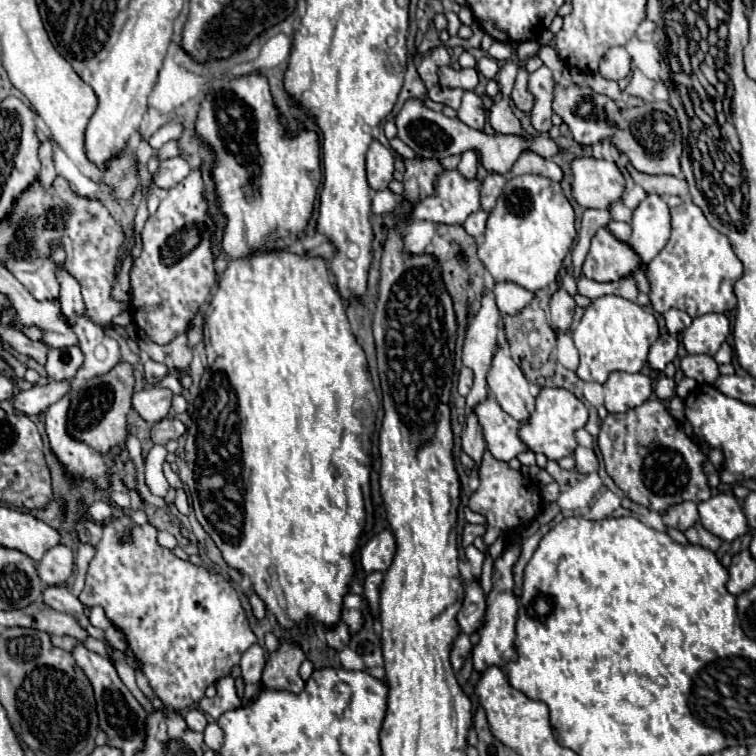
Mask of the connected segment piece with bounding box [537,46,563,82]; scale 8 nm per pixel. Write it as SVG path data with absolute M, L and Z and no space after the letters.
M541 46L537 56L543 60L543 64L545 64L547 68L553 70L553 76L555 76L555 80L559 82L559 80L561 80L561 70L563 70L563 60L559 58L557 50L555 50L553 46Z

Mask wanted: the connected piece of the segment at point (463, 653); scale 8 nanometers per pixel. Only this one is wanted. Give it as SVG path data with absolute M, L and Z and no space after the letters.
M459 634L459 638L455 640L455 644L453 644L453 650L451 650L451 664L453 664L453 668L455 668L455 672L459 672L461 668L463 668L463 664L465 664L465 660L469 658L469 654L471 654L471 642L469 642L469 636L467 634Z

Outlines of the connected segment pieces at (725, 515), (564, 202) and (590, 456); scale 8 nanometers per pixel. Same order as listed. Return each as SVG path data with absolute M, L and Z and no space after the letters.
M720 492L699 504L699 520L705 530L719 536L725 542L749 532L745 514L738 500L730 492Z
M525 174L509 178L497 206L489 212L479 258L495 282L513 282L537 292L555 282L575 236L575 214L561 186L545 176Z
M577 446L575 462L577 462L577 472L581 472L581 474L591 474L591 472L595 472L599 468L597 456L595 456L595 452L591 448Z

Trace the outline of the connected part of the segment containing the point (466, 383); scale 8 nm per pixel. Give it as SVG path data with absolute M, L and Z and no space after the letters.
M463 368L461 374L459 374L459 384L457 384L459 394L461 394L461 396L467 396L471 386L473 386L473 372L469 372L469 368Z

